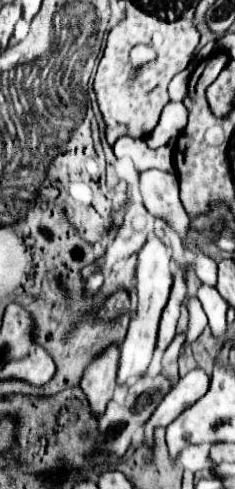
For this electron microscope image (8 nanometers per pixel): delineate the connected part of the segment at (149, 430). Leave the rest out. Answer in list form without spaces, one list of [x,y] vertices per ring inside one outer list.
[[[193,369],[185,377],[179,379],[179,383],[163,397],[151,419],[145,423],[145,439],[143,445],[149,447],[149,459],[155,447],[155,429],[167,427],[173,423],[185,409],[193,407],[203,395],[209,391],[209,377],[203,369]]]

